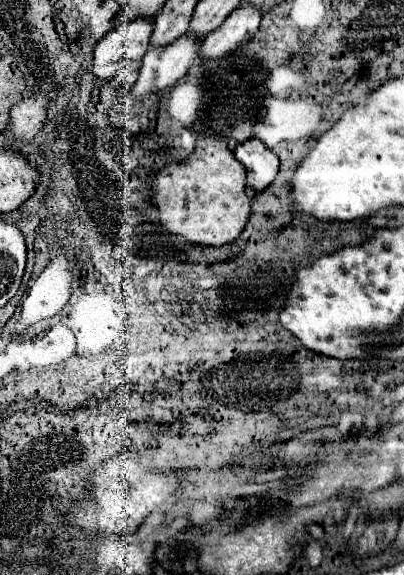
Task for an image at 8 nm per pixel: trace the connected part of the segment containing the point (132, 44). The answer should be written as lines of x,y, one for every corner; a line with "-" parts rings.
137,17
111,29
95,47
93,73
99,79
109,81
121,67
127,67
127,57
139,57
141,67
143,55
147,53
151,43
151,33
153,17

